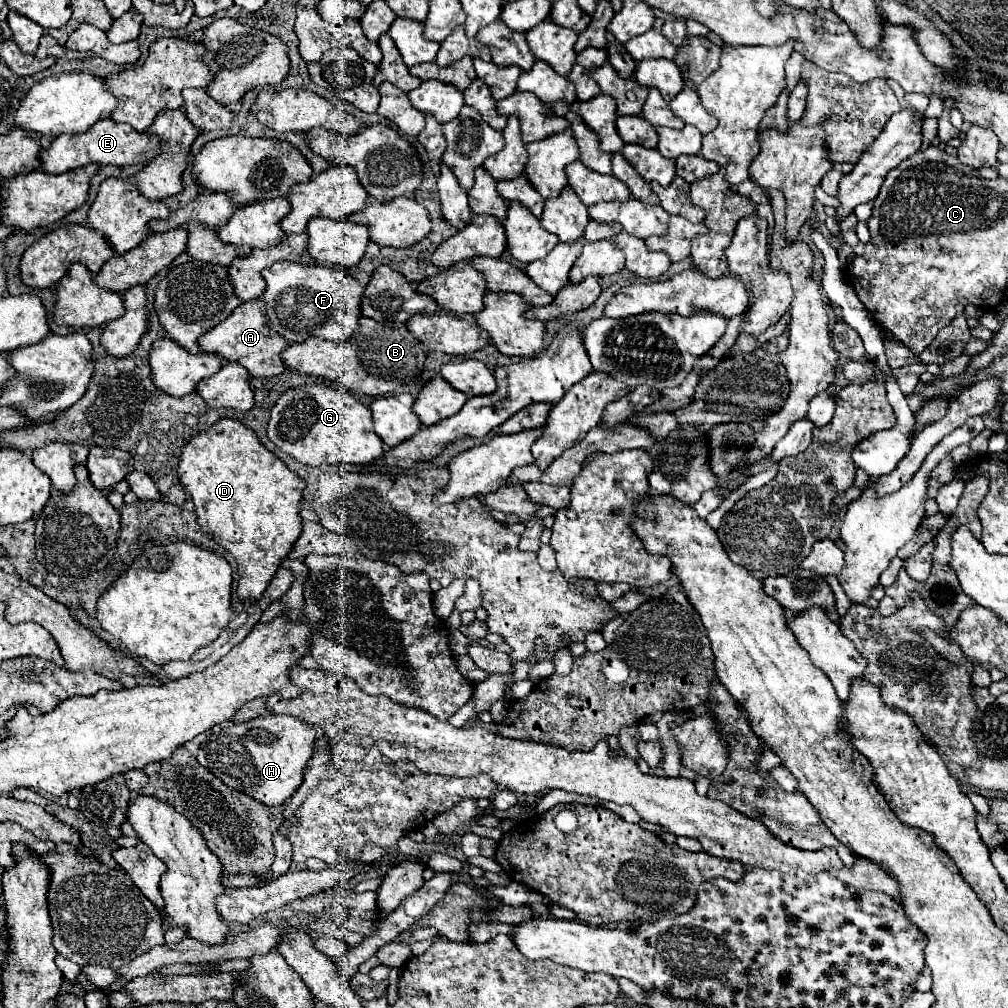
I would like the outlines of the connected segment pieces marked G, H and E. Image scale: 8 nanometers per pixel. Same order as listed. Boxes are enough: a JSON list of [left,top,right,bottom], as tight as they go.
[[268,384,384,466],[198,714,316,806],[40,118,160,174]]

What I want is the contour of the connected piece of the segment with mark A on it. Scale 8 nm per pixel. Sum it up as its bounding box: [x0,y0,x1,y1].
[200,298,288,378]

